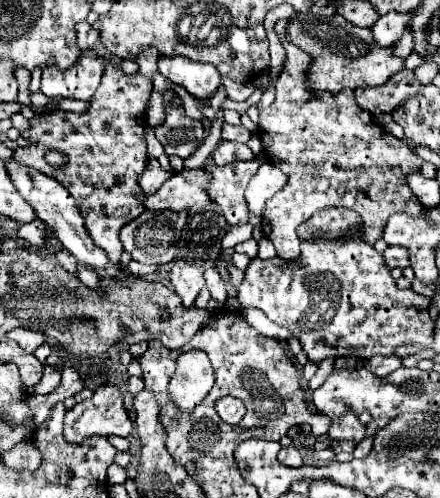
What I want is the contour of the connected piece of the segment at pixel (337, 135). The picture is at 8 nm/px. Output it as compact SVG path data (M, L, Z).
M286 20L276 22L276 32L286 48L288 62L276 82L276 100L260 112L260 140L266 160L288 174L286 186L264 208L262 232L284 260L300 256L298 226L326 208L348 208L362 218L360 234L368 244L380 240L386 220L396 212L420 214L422 204L404 182L406 174L420 172L424 160L402 140L378 128L366 110L360 110L352 90L312 98L302 86L306 58L286 40Z

